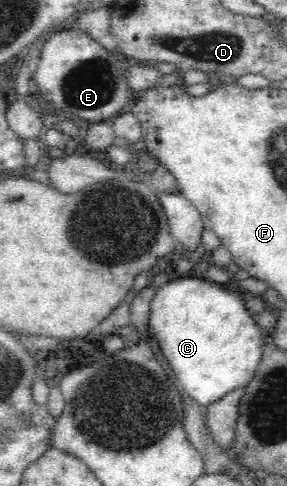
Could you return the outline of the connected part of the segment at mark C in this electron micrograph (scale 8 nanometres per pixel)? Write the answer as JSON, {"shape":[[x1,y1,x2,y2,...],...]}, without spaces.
{"shape":[[189,273,187,278,160,286,151,301,149,324,177,381,201,406,247,386,258,371,264,331,251,318,243,300,223,283,203,282]]}

